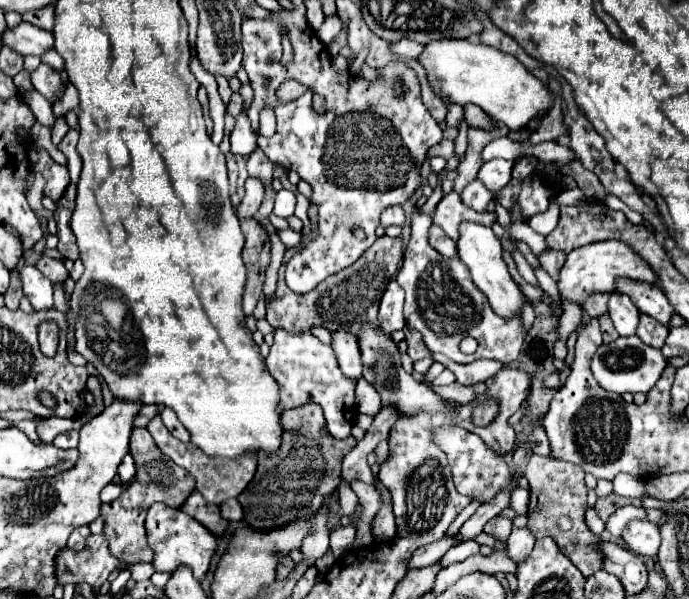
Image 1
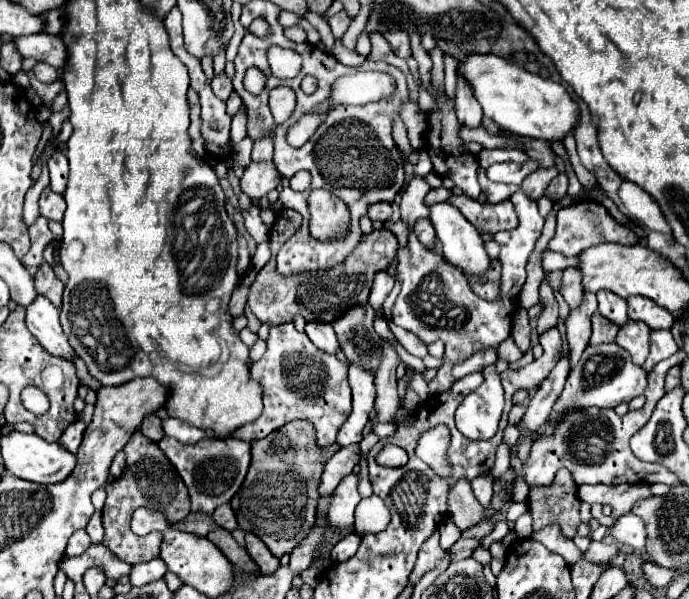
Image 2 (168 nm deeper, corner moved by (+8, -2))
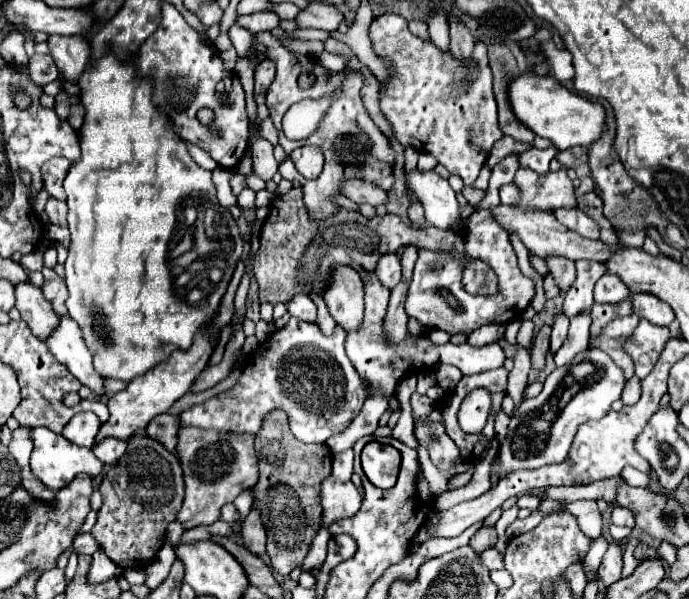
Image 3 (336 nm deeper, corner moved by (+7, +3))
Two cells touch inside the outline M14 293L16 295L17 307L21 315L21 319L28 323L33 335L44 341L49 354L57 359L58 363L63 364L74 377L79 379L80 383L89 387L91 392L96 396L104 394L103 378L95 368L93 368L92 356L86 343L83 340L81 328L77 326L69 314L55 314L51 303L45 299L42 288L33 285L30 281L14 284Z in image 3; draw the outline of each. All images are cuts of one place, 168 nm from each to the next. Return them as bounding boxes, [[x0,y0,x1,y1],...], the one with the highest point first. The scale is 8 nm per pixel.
[[14,281,58,341],[44,314,104,396]]

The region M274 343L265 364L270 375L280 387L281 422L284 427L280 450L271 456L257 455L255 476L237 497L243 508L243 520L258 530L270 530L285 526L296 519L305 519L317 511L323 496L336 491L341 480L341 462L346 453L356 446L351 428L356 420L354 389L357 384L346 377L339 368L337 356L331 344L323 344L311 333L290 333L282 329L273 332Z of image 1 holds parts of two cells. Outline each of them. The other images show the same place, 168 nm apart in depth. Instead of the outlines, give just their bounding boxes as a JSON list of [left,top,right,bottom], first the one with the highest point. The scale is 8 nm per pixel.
[[265,329,358,439],[237,402,357,530]]

